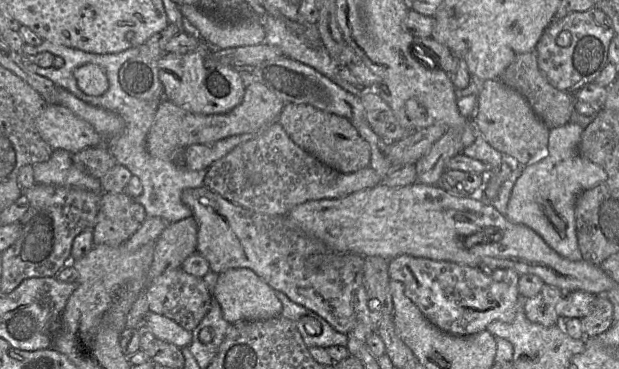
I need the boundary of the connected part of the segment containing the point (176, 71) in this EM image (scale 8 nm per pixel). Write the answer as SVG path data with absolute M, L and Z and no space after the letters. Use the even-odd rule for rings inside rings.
M202 43L196 50L186 54L164 54L158 67L165 98L186 111L202 115L226 114L242 102L246 86L240 73L215 61L210 56L211 49Z

